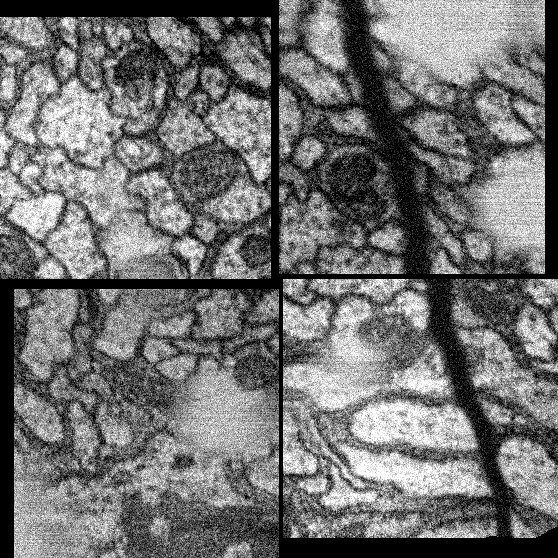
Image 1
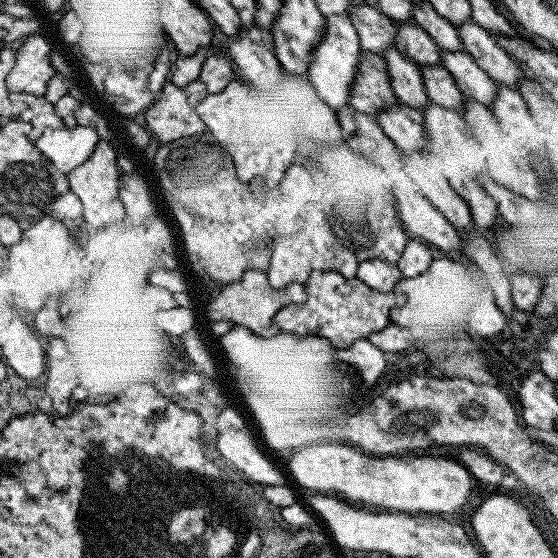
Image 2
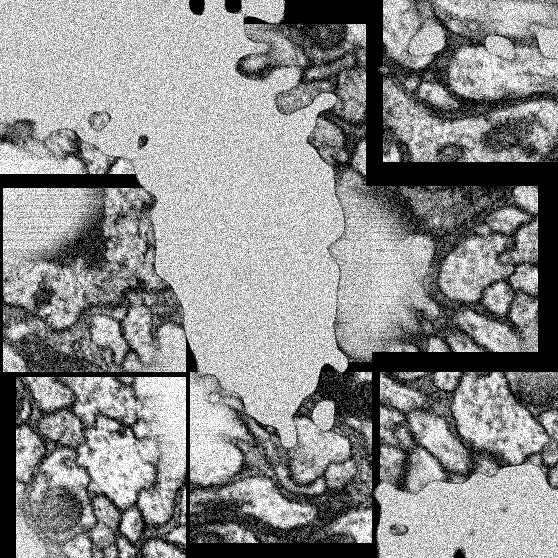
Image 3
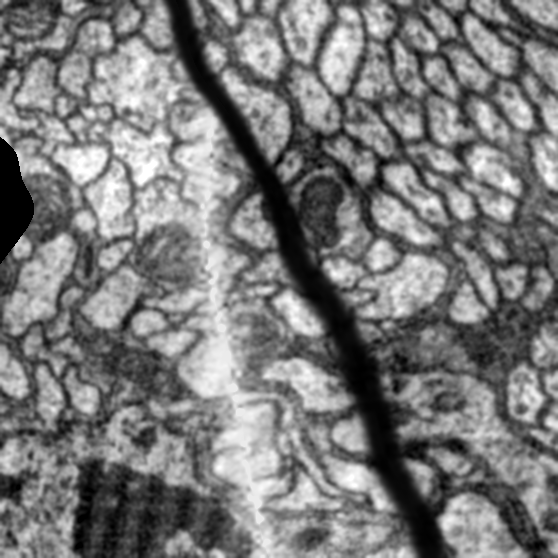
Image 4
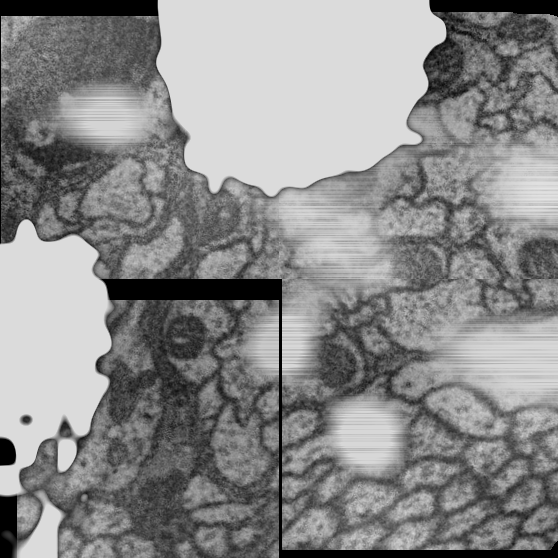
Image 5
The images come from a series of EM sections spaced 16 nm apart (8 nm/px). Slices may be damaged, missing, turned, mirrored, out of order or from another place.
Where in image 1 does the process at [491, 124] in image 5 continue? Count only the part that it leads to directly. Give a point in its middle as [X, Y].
[32, 173]

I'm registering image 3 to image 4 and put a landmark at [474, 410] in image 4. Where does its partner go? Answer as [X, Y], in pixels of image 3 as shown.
[427, 147]

